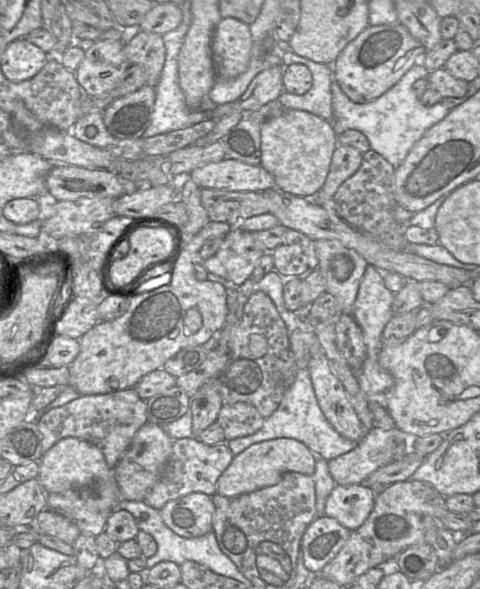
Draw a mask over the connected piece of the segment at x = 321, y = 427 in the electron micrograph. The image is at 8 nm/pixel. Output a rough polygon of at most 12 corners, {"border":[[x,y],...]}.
{"border":[[298,369],[259,431],[225,441],[234,456],[253,444],[296,439],[313,452],[316,517],[337,485],[328,462],[358,442],[343,437]]}

